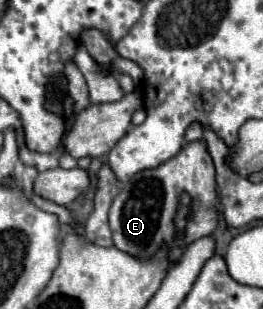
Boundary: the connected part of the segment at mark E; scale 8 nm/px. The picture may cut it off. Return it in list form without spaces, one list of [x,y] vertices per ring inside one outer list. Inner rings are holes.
[[[205,141],[187,143],[175,159],[167,163],[141,171],[129,183],[123,185],[121,193],[115,197],[111,205],[111,231],[113,245],[139,261],[153,259],[161,249],[167,249],[169,265],[175,265],[189,243],[209,237],[217,229],[217,185],[215,185],[215,167],[205,149]],[[187,193],[191,197],[191,207],[187,215],[187,223],[177,231],[175,217],[181,205],[181,195]]]

